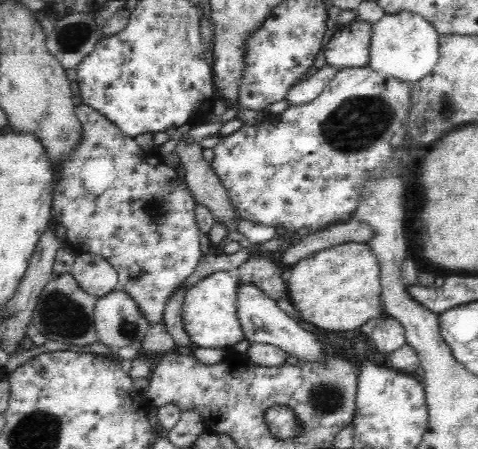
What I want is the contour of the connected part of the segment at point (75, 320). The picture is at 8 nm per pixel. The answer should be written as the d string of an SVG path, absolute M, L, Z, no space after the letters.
M71 272L53 277L40 293L35 312L30 323L32 334L41 333L47 341L59 341L65 345L91 345L97 343L94 324L94 308L98 299L79 287Z

